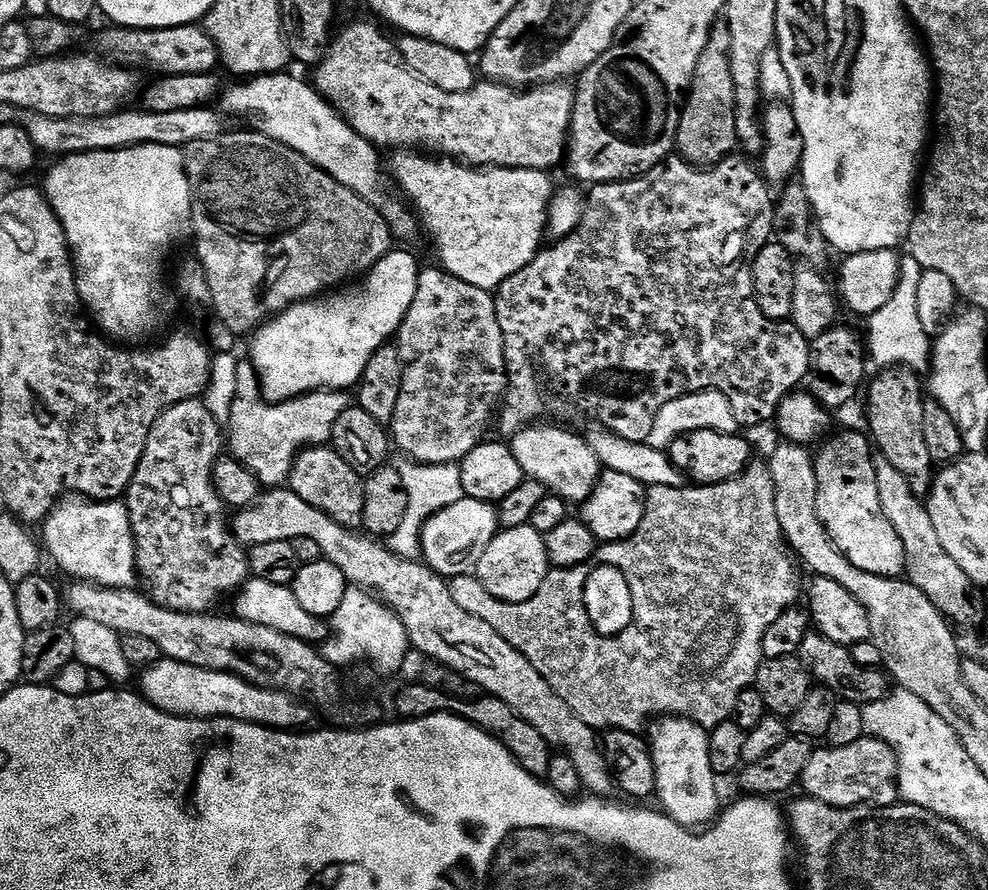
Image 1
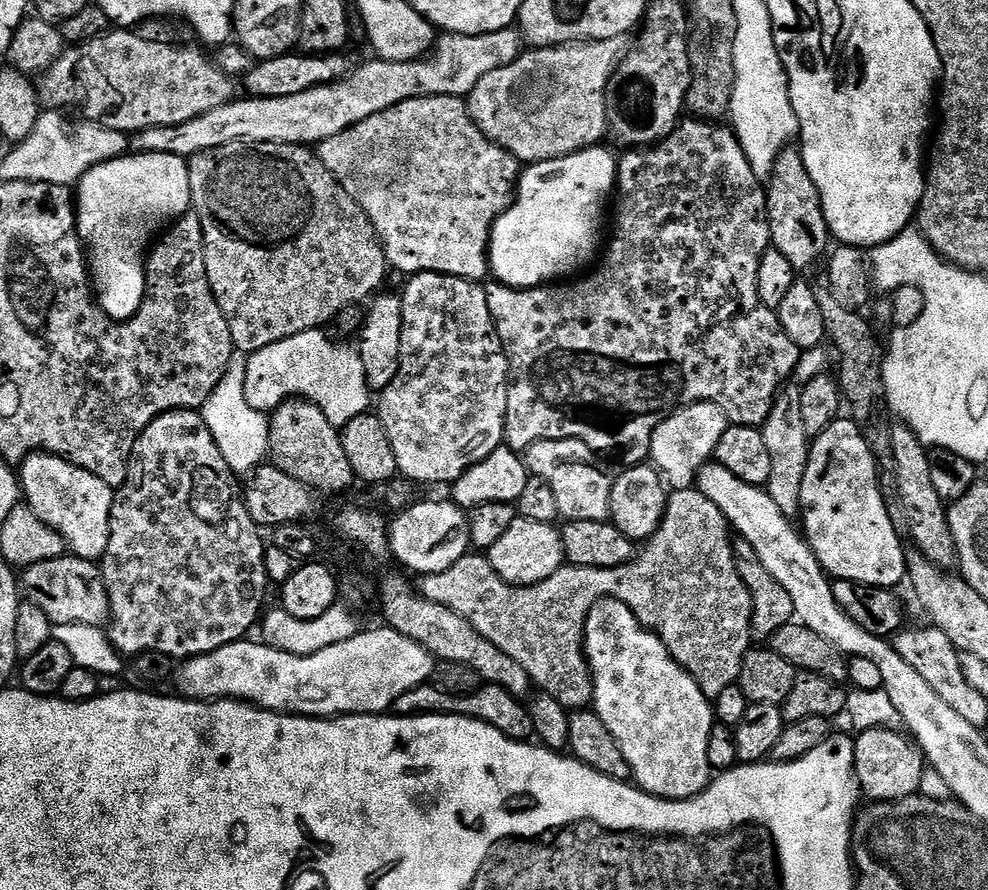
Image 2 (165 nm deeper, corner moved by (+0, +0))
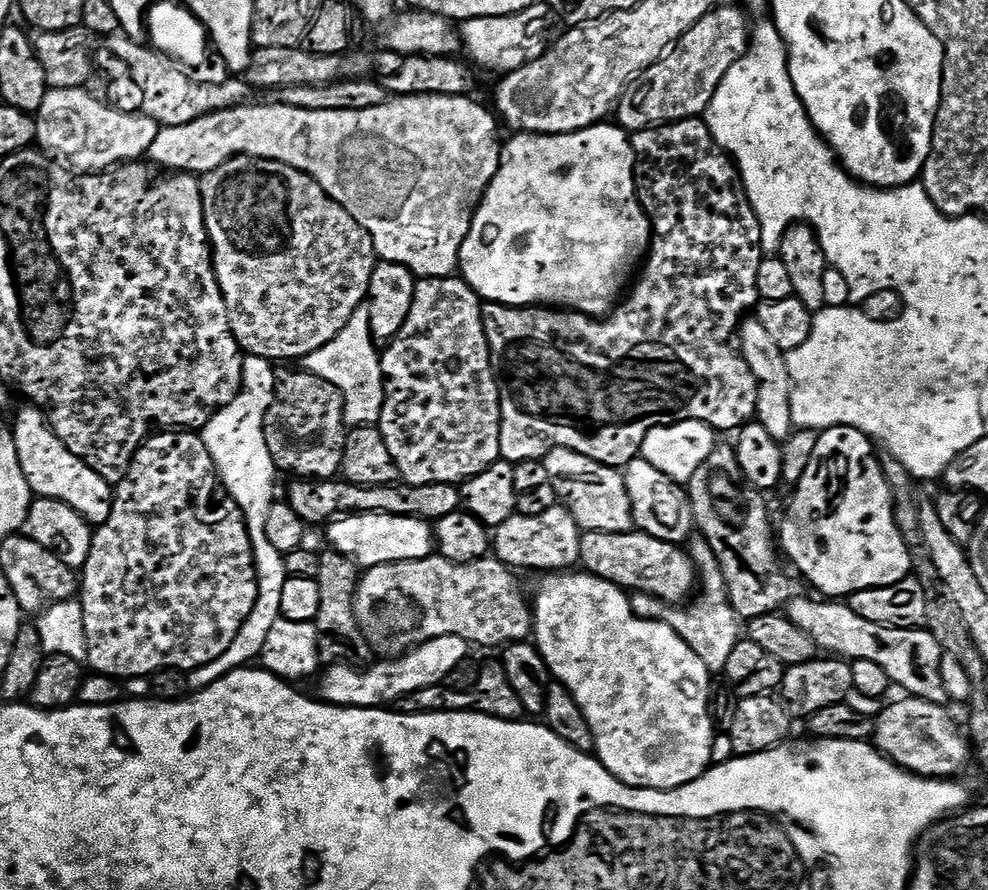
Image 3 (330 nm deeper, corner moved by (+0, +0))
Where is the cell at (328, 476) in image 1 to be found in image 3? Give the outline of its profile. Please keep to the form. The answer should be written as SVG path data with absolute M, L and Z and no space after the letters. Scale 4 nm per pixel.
M303 370L277 371L276 393L274 402L270 402L270 410L266 410L264 433L266 446L270 446L270 458L274 458L281 473L289 472L289 477L305 480L330 480L341 475L342 450L346 446L348 432L344 423L344 399L338 389L330 386L330 382Z

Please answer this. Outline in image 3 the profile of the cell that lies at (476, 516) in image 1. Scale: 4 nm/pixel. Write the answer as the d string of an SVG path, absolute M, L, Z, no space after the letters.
M354 512L351 516L341 516L327 525L328 540L331 551L341 552L350 558L361 569L367 570L379 564L390 562L406 562L407 560L421 560L434 552L434 528L427 520L406 518L405 516L391 516L378 512Z

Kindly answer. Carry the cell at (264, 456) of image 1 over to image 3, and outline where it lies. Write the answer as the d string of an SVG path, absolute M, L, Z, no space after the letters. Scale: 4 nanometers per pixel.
M361 306L354 310L350 322L334 338L334 342L326 342L322 350L314 350L314 354L304 357L303 371L314 374L330 386L334 386L344 399L344 423L349 429L366 428L380 423L382 406L384 405L384 371L380 365L382 352L372 336L370 326L370 310Z

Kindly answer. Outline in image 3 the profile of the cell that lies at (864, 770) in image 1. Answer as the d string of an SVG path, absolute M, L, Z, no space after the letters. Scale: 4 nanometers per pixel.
M900 698L893 704L885 703L874 720L874 746L888 760L906 772L913 772L916 776L929 778L956 778L963 770L968 760L970 762L970 740L958 725L952 721L949 710L942 704L931 704L925 700L915 698Z

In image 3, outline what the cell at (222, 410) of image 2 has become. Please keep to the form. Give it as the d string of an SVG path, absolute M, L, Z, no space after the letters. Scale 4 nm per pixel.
M245 355L240 393L236 395L234 402L218 409L202 429L203 440L210 452L210 458L213 459L216 472L220 475L220 482L232 500L238 502L248 527L258 574L258 602L254 602L250 618L246 618L242 630L238 630L238 638L230 642L230 650L226 650L222 658L214 658L214 662L187 673L188 687L192 690L210 686L236 668L251 665L259 657L262 646L266 646L270 626L274 626L274 622L281 619L282 586L286 586L289 574L284 565L284 553L274 550L274 546L266 538L266 514L270 514L270 506L278 500L278 469L274 458L270 458L270 446L266 446L264 433L266 410L270 410L270 402L274 402L276 393L276 374L277 369L273 361Z

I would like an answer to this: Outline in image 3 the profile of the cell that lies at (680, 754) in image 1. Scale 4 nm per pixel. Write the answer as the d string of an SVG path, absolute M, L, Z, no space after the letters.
M576 570L571 574L548 574L541 580L544 581L536 588L536 600L534 596L531 601L534 645L542 659L545 660L545 664L551 672L551 679L555 683L566 686L566 690L570 690L570 694L574 698L574 702L578 702L578 710L582 710L582 714L590 726L590 734L594 734L594 755L600 765L622 782L626 782L626 786L653 788L659 792L686 786L708 771L712 764L714 729L711 716L708 713L710 673L706 662L702 662L702 658L698 658L698 654L694 654L694 650L690 650L690 646L686 646L686 642L682 638L678 638L678 634L674 634L674 630L664 621L647 620L636 616L632 609L629 593L616 584L606 582L597 576L590 576L583 570Z

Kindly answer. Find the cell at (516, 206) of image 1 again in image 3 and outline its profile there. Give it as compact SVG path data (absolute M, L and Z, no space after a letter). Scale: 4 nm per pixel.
M422 94L421 96L398 96L390 98L382 106L374 106L370 110L302 110L294 106L286 106L279 102L273 104L252 104L245 102L236 108L227 108L214 114L206 114L194 122L186 122L186 126L161 127L158 138L154 138L154 146L148 151L147 159L161 164L164 170L172 174L203 174L210 170L218 170L226 161L233 160L235 156L253 156L263 160L282 162L286 166L294 166L294 170L302 170L334 202L338 202L370 234L374 242L374 250L377 257L383 262L398 262L398 266L406 266L417 278L430 276L450 276L460 267L460 251L462 242L466 242L466 234L470 234L472 219L484 199L484 191L490 186L494 174L498 174L500 154L502 151L502 139L499 132L501 125L497 117L491 111L487 112L482 105L472 96L443 96L442 94Z

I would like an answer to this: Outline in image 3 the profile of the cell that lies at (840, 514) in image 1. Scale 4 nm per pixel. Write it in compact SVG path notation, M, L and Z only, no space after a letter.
M853 428L823 429L816 438L814 458L810 458L810 466L806 466L806 474L802 474L793 492L796 493L788 504L788 513L778 524L778 544L790 564L792 559L791 567L796 567L821 592L821 597L847 598L858 590L894 586L911 573L912 554L894 522L890 486L882 474L877 449L865 432Z

